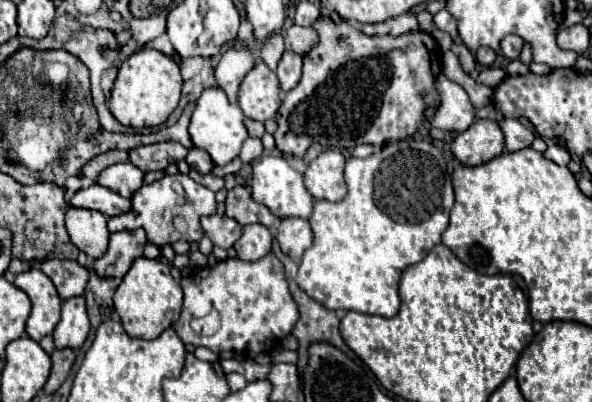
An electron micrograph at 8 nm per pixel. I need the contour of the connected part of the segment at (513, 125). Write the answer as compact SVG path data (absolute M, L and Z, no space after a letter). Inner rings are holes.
M502 120L500 122L500 128L504 132L504 138L506 138L506 150L508 152L516 152L516 150L522 150L522 148L528 148L532 142L534 142L534 132L524 128L518 120Z

